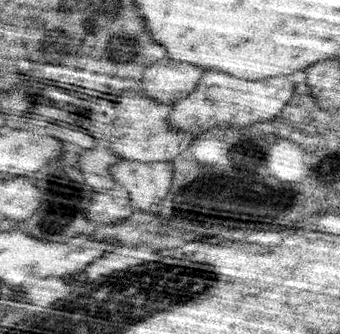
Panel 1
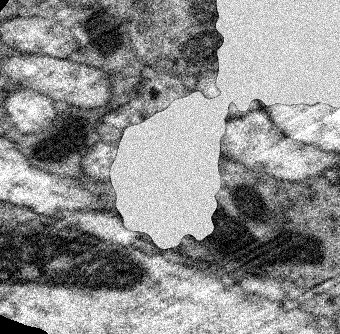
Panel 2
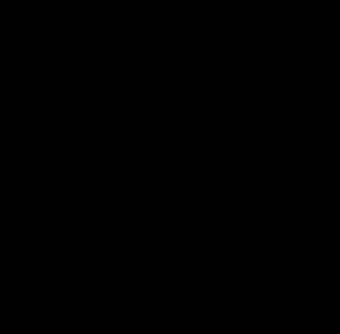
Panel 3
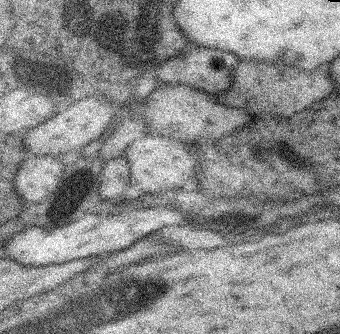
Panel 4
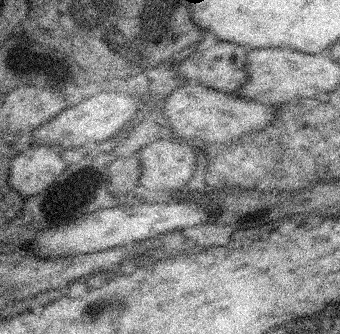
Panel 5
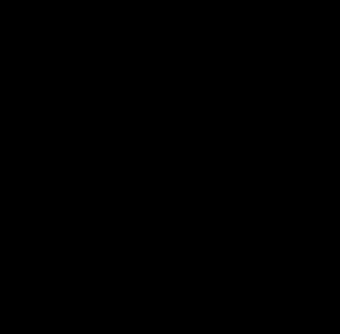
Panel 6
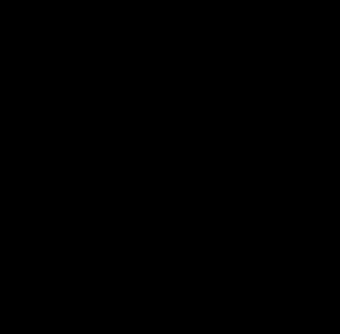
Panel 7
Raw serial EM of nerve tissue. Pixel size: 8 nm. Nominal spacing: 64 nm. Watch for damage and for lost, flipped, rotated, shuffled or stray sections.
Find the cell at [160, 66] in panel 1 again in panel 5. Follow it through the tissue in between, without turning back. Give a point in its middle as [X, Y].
[225, 67]

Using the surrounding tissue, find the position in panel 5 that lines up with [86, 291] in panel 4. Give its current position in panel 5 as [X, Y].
[91, 292]

